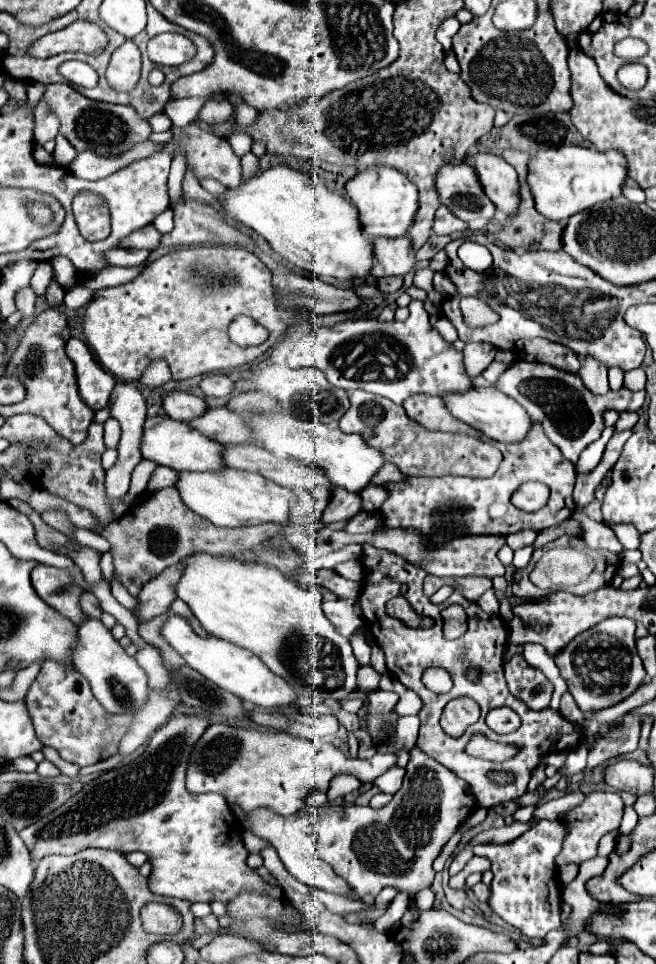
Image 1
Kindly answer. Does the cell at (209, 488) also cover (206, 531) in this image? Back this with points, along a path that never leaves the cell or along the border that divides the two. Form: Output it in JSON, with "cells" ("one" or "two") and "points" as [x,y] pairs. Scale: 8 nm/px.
{"cells":"two","points":[[175,487],[179,490],[184,504],[190,510],[193,510],[196,514],[206,518],[206,520],[209,520],[216,526],[241,528],[262,524]]}

